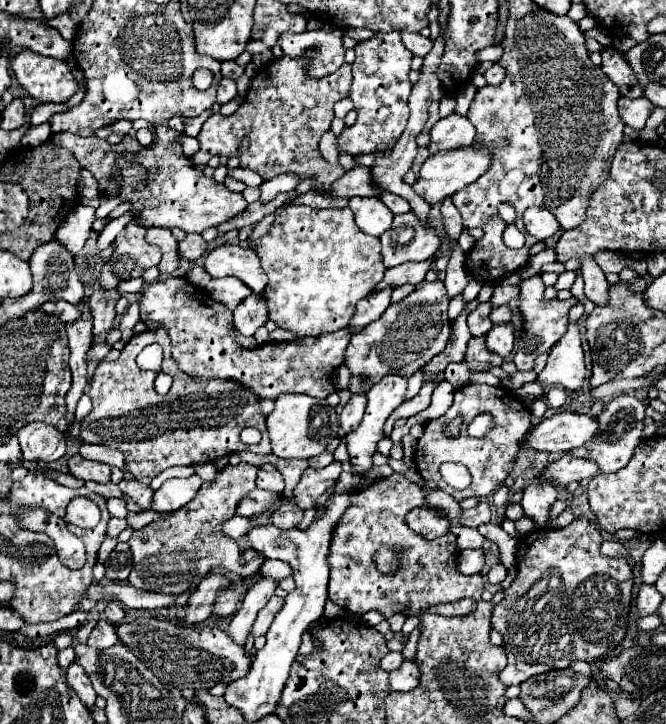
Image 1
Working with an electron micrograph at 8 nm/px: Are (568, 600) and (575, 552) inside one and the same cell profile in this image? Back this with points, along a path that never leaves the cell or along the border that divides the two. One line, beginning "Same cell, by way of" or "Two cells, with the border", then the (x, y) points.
Same cell, by way of (573, 583)

